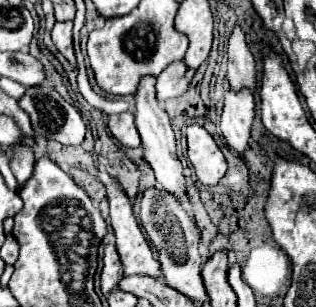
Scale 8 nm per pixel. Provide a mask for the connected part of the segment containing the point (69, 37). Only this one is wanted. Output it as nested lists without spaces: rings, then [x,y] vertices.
[[[57,21],[55,27],[53,27],[51,37],[53,37],[57,49],[69,59],[69,63],[77,65],[77,59],[75,59],[75,53],[73,53],[73,33],[71,33],[71,29],[73,29],[71,21],[65,21],[65,23]]]

